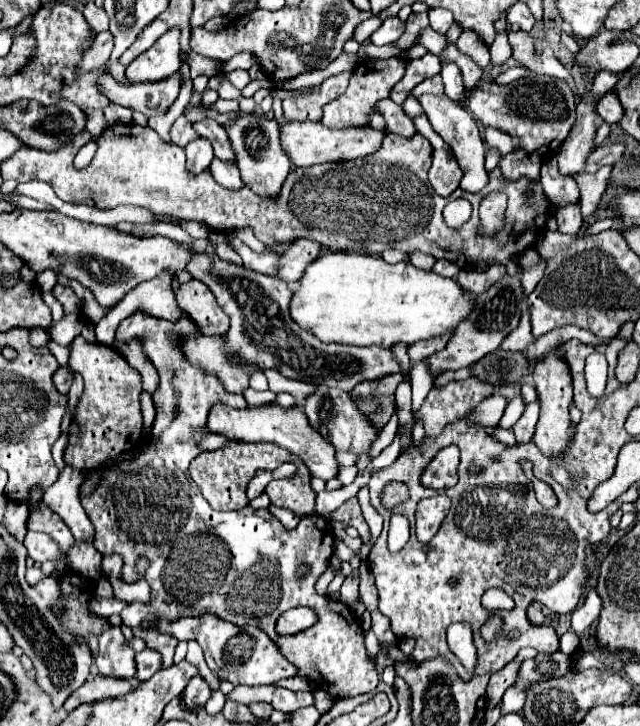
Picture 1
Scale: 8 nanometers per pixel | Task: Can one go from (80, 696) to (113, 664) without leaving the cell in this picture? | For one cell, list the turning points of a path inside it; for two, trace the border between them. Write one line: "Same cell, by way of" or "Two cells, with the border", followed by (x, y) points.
Two cells, with the border (99, 674), (104, 675), (105, 677), (116, 677), (119, 679), (131, 680), (136, 678)

